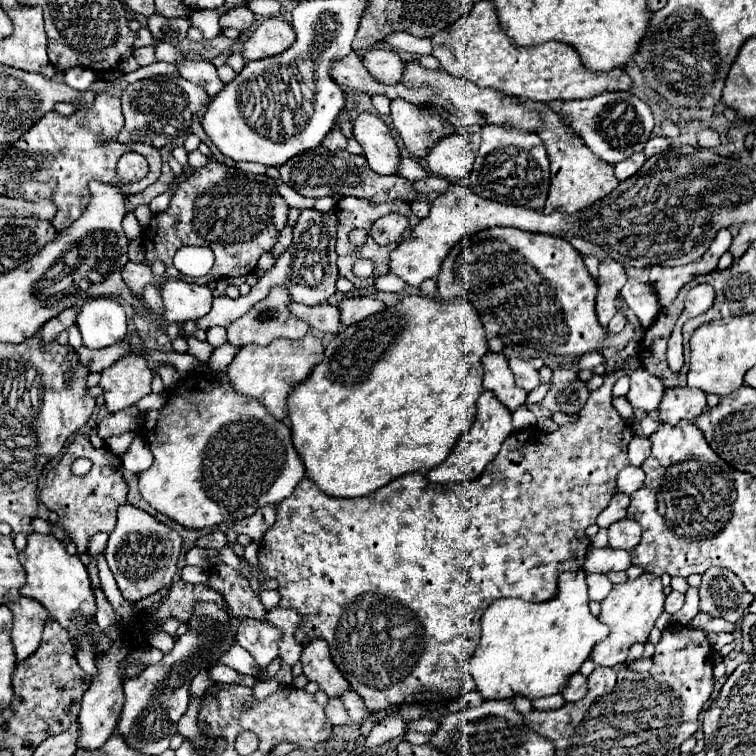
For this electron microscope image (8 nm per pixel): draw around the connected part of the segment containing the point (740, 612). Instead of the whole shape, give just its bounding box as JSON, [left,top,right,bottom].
[700,568,754,624]

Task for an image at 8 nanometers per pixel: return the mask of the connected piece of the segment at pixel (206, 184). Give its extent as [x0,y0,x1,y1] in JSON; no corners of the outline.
[122,162,288,294]

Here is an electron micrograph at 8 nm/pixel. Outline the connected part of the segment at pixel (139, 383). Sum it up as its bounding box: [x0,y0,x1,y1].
[100,354,152,412]

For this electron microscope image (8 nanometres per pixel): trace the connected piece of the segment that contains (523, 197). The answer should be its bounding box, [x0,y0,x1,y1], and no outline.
[460,124,550,210]

